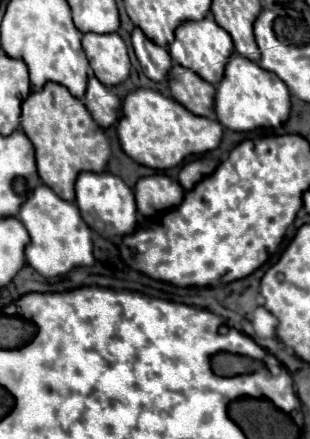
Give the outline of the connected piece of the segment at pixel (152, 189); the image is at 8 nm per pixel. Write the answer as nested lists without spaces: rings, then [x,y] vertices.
[[[164,174],[144,176],[136,182],[134,188],[136,206],[142,216],[158,216],[160,212],[174,208],[184,198],[184,188],[180,188],[180,182],[172,180]]]

